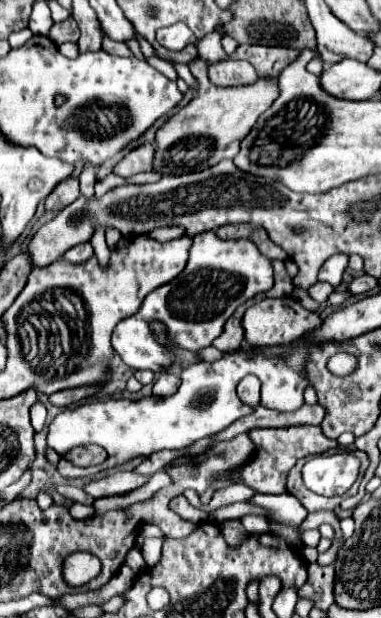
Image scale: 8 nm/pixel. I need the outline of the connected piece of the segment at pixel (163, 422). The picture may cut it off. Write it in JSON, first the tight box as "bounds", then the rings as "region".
{"bounds":[47,344,309,478],"region":[[[247,344],[223,356],[221,360],[207,364],[195,362],[181,372],[181,386],[177,394],[167,398],[141,398],[141,400],[108,398],[91,400],[73,410],[65,410],[55,416],[49,424],[47,446],[53,448],[59,456],[65,456],[71,448],[83,444],[99,444],[107,450],[107,460],[99,466],[81,468],[61,458],[57,470],[65,478],[79,478],[87,474],[97,474],[105,468],[115,468],[129,462],[135,456],[149,456],[157,450],[179,450],[191,446],[195,440],[209,434],[217,434],[233,424],[237,418],[251,414],[253,408],[243,404],[235,392],[239,380],[247,374],[255,374],[261,380],[261,406],[275,410],[295,410],[303,404],[303,390],[309,386],[303,374],[301,346],[291,344],[289,358],[265,358],[263,354],[247,348]]]}

